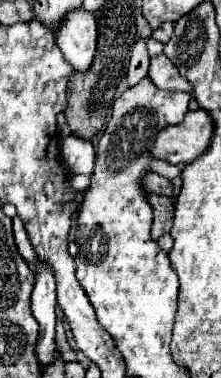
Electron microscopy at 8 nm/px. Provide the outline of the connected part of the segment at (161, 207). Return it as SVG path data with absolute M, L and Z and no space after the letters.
M148 193L148 203L154 209L154 223L152 223L152 237L160 239L162 233L170 231L172 217L174 217L174 201L164 195Z

